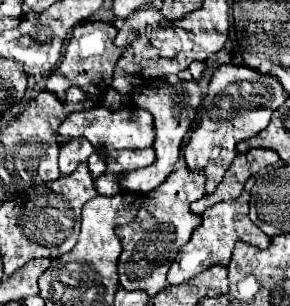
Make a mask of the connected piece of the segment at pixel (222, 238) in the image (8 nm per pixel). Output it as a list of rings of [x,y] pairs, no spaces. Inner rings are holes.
[[[240,196],[236,200],[228,200],[228,202],[218,202],[202,214],[202,224],[194,230],[190,242],[178,250],[178,256],[168,270],[168,282],[182,284],[214,264],[228,266],[228,262],[232,258],[232,248],[238,240],[244,240],[258,248],[268,248],[268,244],[270,244],[270,238],[248,218],[248,202],[244,196]]]

